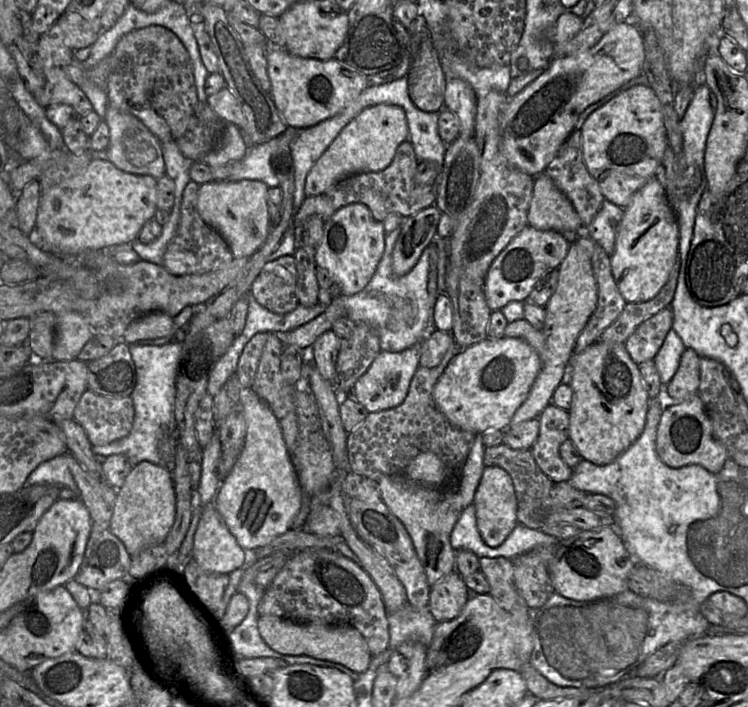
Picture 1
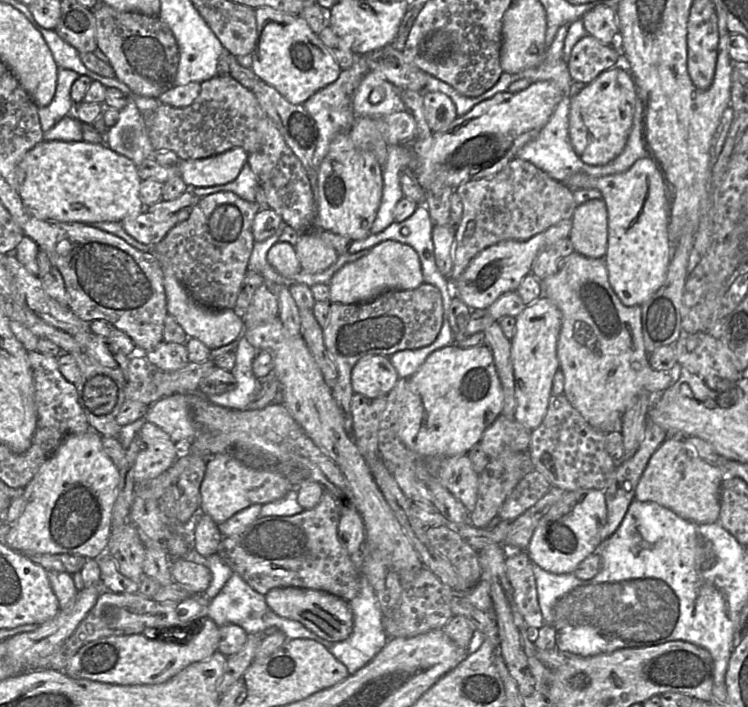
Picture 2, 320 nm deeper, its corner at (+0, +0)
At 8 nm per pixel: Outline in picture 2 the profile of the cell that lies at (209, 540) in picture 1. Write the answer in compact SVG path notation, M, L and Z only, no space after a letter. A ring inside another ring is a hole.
M218 454L207 459L205 476L200 487L199 512L210 516L219 525L252 505L277 501L290 490L288 481L278 473L251 469L230 455Z

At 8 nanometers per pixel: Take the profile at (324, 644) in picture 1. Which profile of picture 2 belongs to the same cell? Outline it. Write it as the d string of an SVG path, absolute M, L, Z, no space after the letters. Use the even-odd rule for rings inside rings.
M275 588L265 595L269 608L278 616L303 624L307 629L327 640L336 643L346 640L353 630L353 612L345 600L332 594L302 588Z

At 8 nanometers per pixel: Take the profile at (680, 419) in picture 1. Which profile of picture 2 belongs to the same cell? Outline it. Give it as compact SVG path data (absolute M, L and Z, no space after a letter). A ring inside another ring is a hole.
M670 434L651 456L635 491L635 499L641 502L654 502L670 509L680 518L697 524L715 523L720 515L720 488L722 474L718 466L701 459L693 447L685 442L689 436Z

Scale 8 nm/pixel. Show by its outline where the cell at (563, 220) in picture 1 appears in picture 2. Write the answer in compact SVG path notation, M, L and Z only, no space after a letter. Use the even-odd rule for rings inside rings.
M574 251L561 262L555 274L541 281L541 285L543 289L543 296L549 298L557 306L562 314L562 324L557 341L557 359L559 362L559 369L564 375L563 394L568 399L573 408L581 414L581 416L586 420L589 425L603 432L604 434L611 433L615 430L621 431L622 416L625 413L631 400L641 390L647 390L653 394L660 394L678 380L682 368L678 363L676 363L674 368L669 372L656 371L650 366L648 361L649 355L647 354L647 351L645 349L642 334L641 306L626 307L621 303L608 281L608 274L604 258L589 258Z

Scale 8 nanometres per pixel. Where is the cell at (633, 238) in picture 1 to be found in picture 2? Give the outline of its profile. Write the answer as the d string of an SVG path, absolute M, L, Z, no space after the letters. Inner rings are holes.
M645 156L622 173L593 177L577 172L561 183L571 191L596 188L601 192L608 216L607 251L604 256L608 281L624 306L643 305L663 285L670 263L671 188L658 166Z

